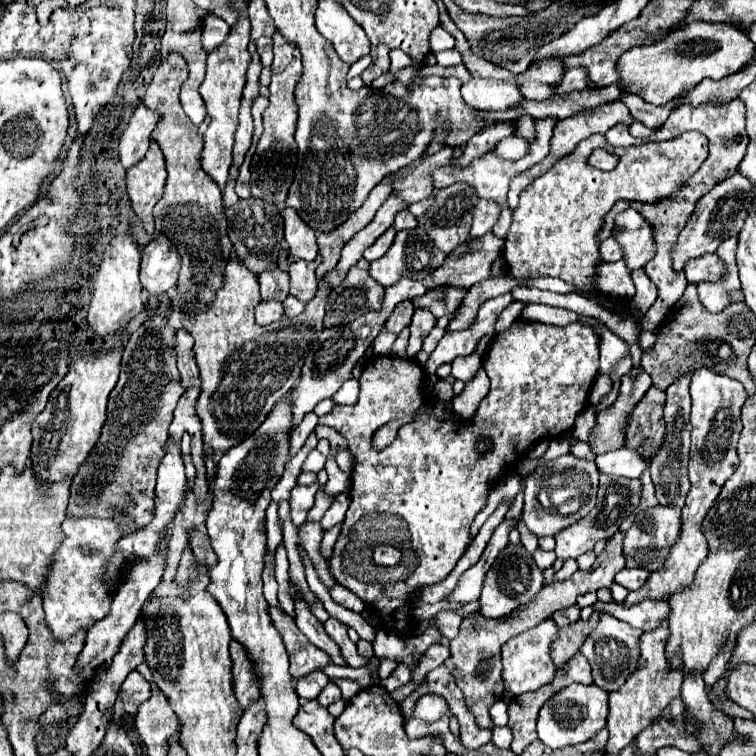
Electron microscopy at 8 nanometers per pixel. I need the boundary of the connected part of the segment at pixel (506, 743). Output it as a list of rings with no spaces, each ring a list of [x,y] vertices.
[[[494,727],[492,729],[492,743],[496,745],[496,747],[500,747],[500,749],[506,749],[506,747],[510,747],[510,741],[512,741],[512,733],[510,733],[510,729],[508,727]]]

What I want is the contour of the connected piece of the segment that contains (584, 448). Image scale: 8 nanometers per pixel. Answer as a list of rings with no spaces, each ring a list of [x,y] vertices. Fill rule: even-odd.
[[[574,441],[572,443],[572,447],[570,447],[570,453],[574,453],[574,455],[578,455],[578,457],[584,457],[584,459],[592,459],[594,461],[594,453],[590,451],[590,447],[588,447],[588,443],[584,443],[584,441]]]

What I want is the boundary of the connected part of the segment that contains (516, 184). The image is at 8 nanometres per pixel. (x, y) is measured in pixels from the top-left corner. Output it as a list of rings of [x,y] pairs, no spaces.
[[[622,101],[606,103],[606,105],[600,105],[600,107],[596,107],[596,109],[580,111],[580,113],[576,113],[576,115],[568,117],[568,119],[562,119],[562,121],[556,125],[556,129],[554,129],[554,141],[552,141],[552,149],[550,149],[548,157],[546,157],[544,161],[536,163],[536,165],[534,165],[532,169],[528,169],[526,173],[516,175],[516,177],[510,181],[510,191],[508,191],[508,205],[510,205],[510,209],[514,209],[514,207],[518,205],[518,195],[524,191],[524,187],[526,187],[532,179],[536,179],[538,175],[544,175],[560,157],[564,157],[566,153],[572,153],[572,149],[578,145],[578,141],[582,141],[584,137],[590,137],[592,133],[602,133],[602,135],[604,135],[608,129],[612,129],[612,127],[618,125],[618,123],[632,125],[632,121],[634,121],[634,117],[630,115],[628,107],[626,107]]]

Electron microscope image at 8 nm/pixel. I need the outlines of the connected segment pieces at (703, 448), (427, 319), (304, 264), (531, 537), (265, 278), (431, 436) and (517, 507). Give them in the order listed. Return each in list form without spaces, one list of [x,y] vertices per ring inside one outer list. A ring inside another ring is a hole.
[[[698,369],[690,381],[690,397],[692,397],[692,415],[690,415],[692,447],[690,447],[690,463],[688,463],[690,491],[686,495],[686,505],[682,509],[680,537],[672,545],[668,559],[664,561],[664,567],[652,571],[642,589],[630,591],[624,605],[634,605],[648,597],[664,599],[666,595],[672,595],[674,589],[680,589],[680,585],[690,585],[690,581],[694,579],[694,569],[698,569],[698,565],[706,559],[708,553],[708,541],[702,531],[702,521],[706,513],[712,509],[716,497],[720,495],[722,485],[738,467],[736,443],[742,431],[740,409],[748,399],[742,383],[712,373],[710,369]]]
[[[416,309],[412,323],[410,323],[410,345],[408,345],[408,357],[414,357],[420,349],[422,343],[426,339],[426,335],[432,331],[432,327],[436,325],[436,317],[426,313],[424,309]]]
[[[320,257],[314,261],[296,261],[290,265],[290,295],[308,303],[318,289],[316,267],[320,265]]]
[[[518,519],[516,527],[518,527],[518,531],[520,531],[520,541],[522,541],[524,549],[526,549],[528,553],[534,553],[534,551],[538,549],[538,539],[536,539],[536,535],[534,535],[534,533],[530,533],[530,531],[526,529],[526,525],[524,525],[524,521],[522,521],[522,519]]]
[[[266,269],[260,279],[262,301],[284,301],[288,295],[288,273],[282,269]]]
[[[516,321],[508,331],[494,335],[490,341],[484,355],[484,371],[492,385],[490,393],[482,399],[470,421],[462,421],[458,417],[446,421],[416,417],[418,409],[426,403],[426,397],[420,391],[424,369],[414,359],[390,355],[372,357],[366,363],[360,377],[360,395],[356,405],[336,405],[328,415],[320,417],[320,425],[336,429],[348,441],[356,467],[356,471],[352,471],[350,507],[346,519],[342,521],[340,537],[328,559],[328,569],[342,587],[370,605],[382,627],[400,637],[410,635],[414,627],[414,619],[410,619],[412,595],[418,589],[440,583],[450,575],[456,561],[470,545],[470,521],[486,505],[490,489],[500,481],[504,471],[516,467],[534,441],[572,431],[574,419],[586,407],[592,383],[598,375],[598,353],[598,335],[586,323],[576,321],[564,327],[554,327]],[[400,417],[410,417],[410,421],[398,429],[396,439],[386,449],[376,451],[372,447],[376,429]],[[478,437],[490,437],[494,441],[494,449],[480,455],[476,451]]]
[[[521,478],[521,485],[522,489],[516,496],[514,503],[510,505],[510,509],[508,509],[508,513],[506,513],[506,517],[504,517],[504,519],[518,519],[518,517],[520,517],[520,513],[522,513],[522,505],[524,505],[524,478]]]

